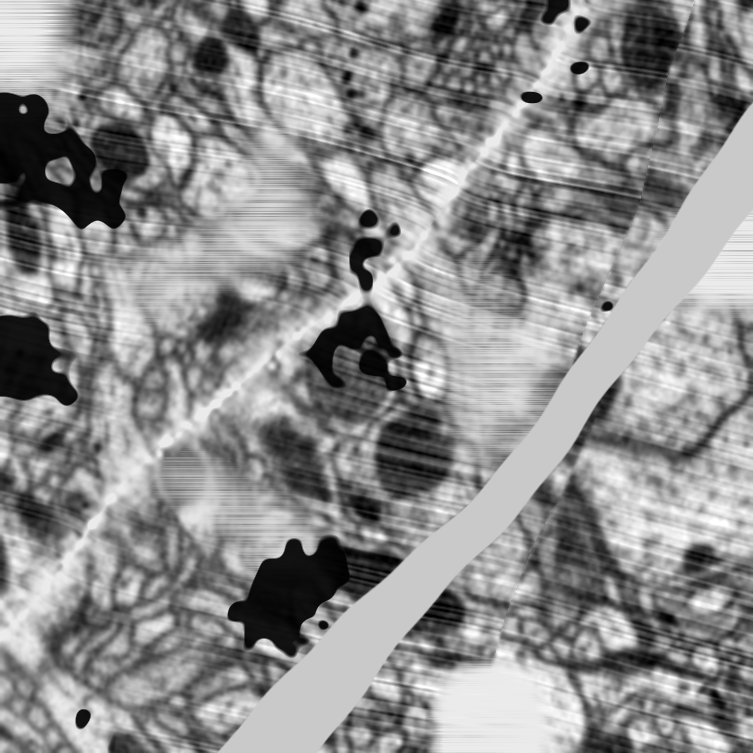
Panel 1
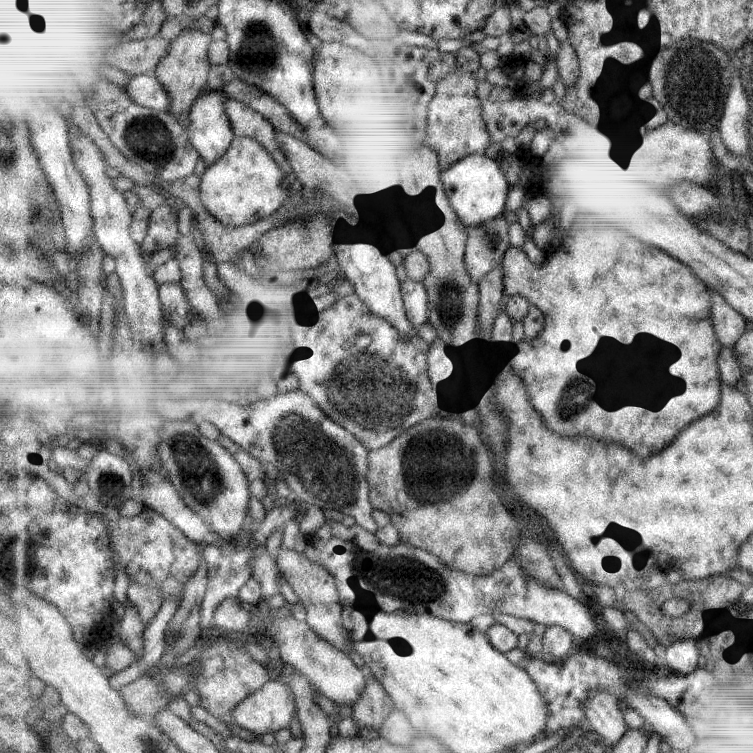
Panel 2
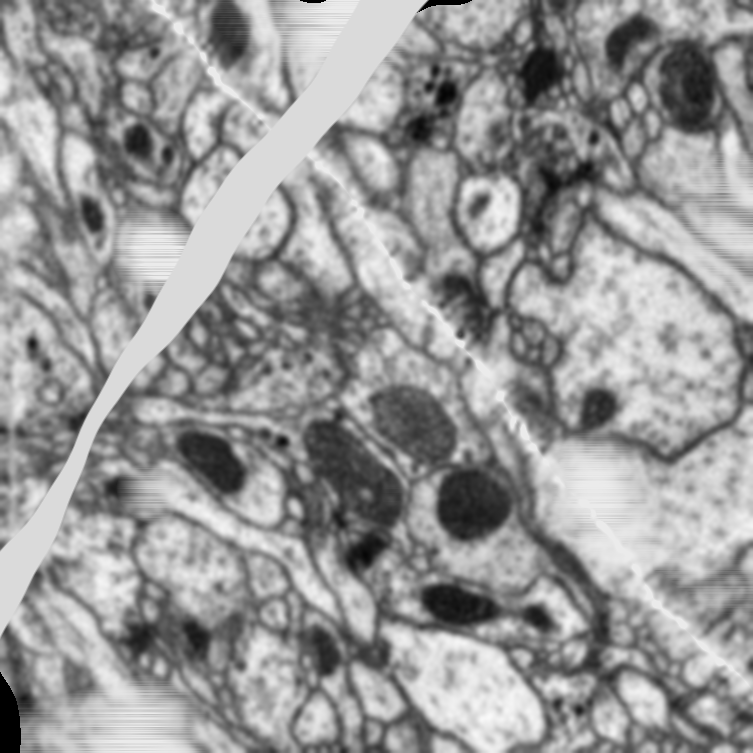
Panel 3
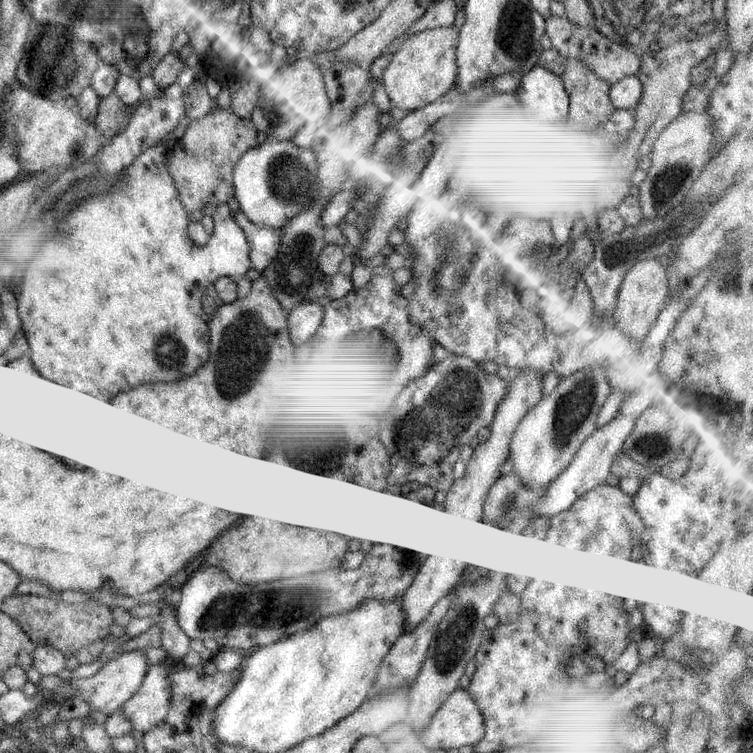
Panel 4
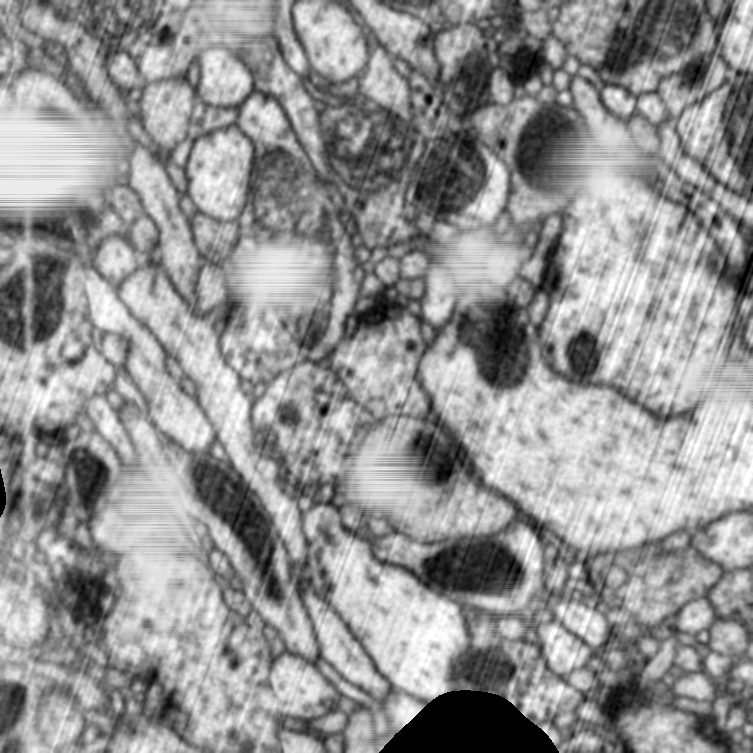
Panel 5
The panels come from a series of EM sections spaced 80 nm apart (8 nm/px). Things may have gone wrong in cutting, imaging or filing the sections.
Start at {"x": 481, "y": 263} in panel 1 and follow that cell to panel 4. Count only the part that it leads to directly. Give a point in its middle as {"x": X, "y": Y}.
{"x": 123, "y": 526}

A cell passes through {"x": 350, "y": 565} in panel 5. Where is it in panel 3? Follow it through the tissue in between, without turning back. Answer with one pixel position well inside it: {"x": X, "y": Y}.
{"x": 469, "y": 687}

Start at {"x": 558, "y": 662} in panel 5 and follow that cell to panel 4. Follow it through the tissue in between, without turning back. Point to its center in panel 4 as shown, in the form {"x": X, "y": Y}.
{"x": 146, "y": 708}

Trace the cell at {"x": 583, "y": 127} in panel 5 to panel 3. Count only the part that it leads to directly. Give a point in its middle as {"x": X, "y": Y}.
{"x": 546, "y": 202}

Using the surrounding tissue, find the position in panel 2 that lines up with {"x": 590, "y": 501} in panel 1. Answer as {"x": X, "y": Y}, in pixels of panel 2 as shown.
{"x": 559, "y": 511}

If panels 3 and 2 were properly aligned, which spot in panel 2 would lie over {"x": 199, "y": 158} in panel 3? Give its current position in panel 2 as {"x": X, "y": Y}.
{"x": 215, "y": 152}

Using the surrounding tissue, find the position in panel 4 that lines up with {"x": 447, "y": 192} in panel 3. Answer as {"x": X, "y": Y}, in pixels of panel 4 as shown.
{"x": 318, "y": 163}

